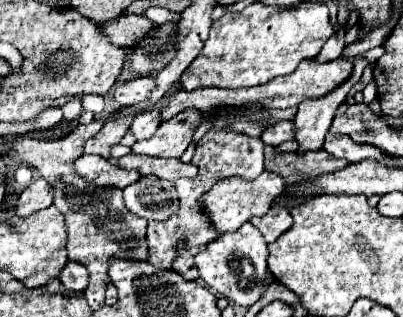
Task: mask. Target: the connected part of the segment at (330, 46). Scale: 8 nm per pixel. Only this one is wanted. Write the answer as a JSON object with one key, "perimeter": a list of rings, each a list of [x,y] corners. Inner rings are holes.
{"perimeter":[[[344,31],[336,33],[332,39],[326,41],[326,45],[322,47],[320,55],[318,55],[318,63],[324,63],[324,61],[332,61],[332,59],[338,59],[342,55],[342,49],[346,47],[344,43]]]}

